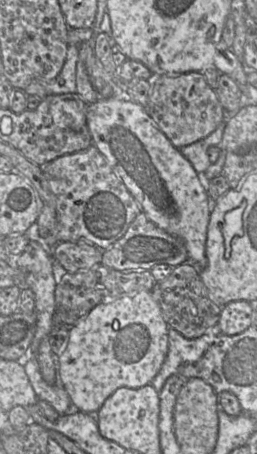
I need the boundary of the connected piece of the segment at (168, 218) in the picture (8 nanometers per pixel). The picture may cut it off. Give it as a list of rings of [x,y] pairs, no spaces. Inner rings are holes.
[[[114,95],[106,99],[100,98],[87,105],[86,121],[92,145],[100,151],[113,171],[121,178],[139,204],[141,212],[156,226],[184,243],[188,253],[187,262],[193,263],[199,271],[205,268],[207,265],[207,229],[214,201],[206,191],[203,174],[198,174],[180,150],[173,146],[166,135],[156,126],[146,108],[124,96]]]

